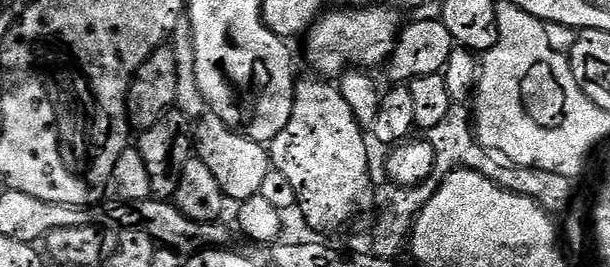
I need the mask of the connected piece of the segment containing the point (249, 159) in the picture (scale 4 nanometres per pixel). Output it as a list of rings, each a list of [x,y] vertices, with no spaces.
[[[208,114],[195,125],[194,152],[199,160],[208,167],[210,174],[214,174],[218,186],[223,190],[229,201],[243,202],[249,200],[251,196],[260,195],[262,182],[266,182],[266,174],[270,171],[270,152],[261,141],[251,140],[250,137],[245,136],[233,125],[225,124],[219,116]]]

